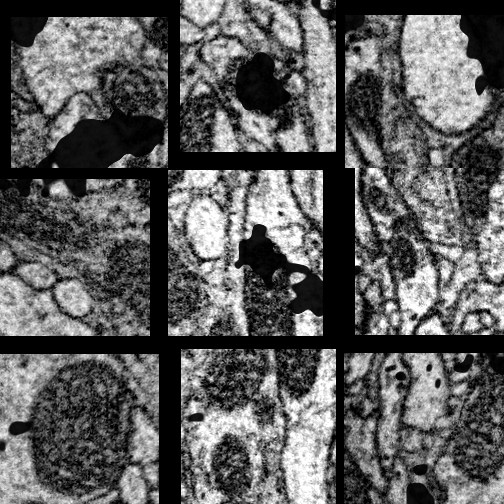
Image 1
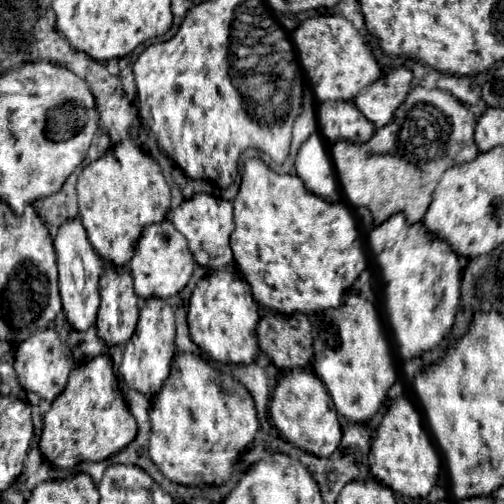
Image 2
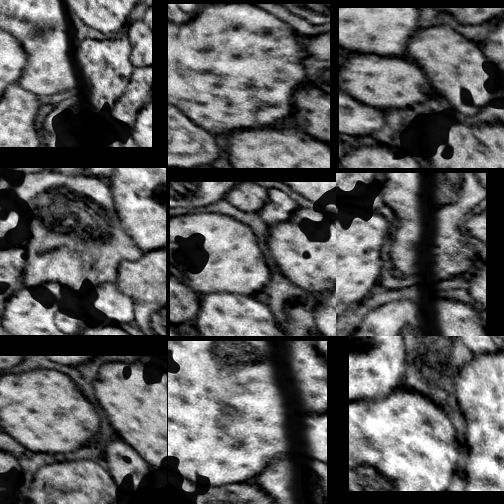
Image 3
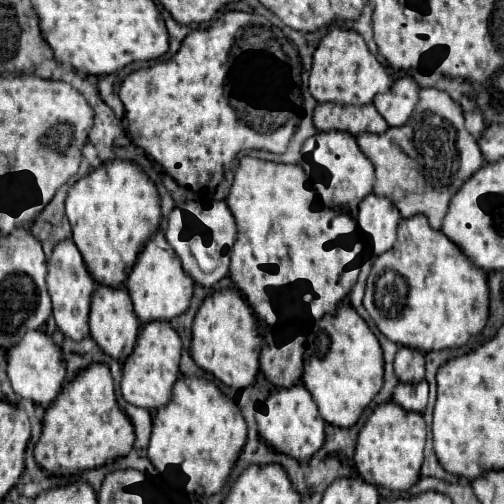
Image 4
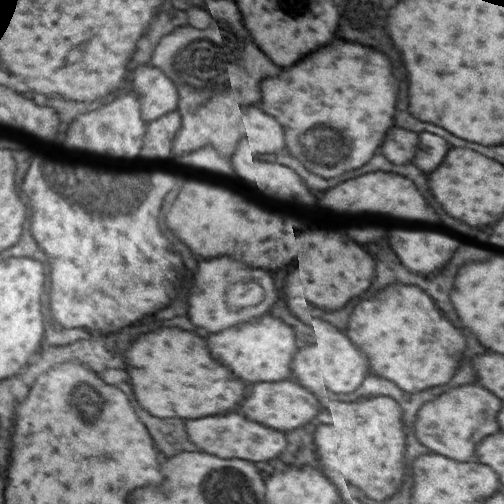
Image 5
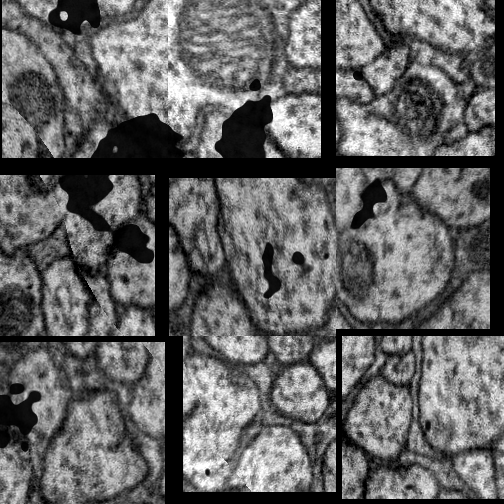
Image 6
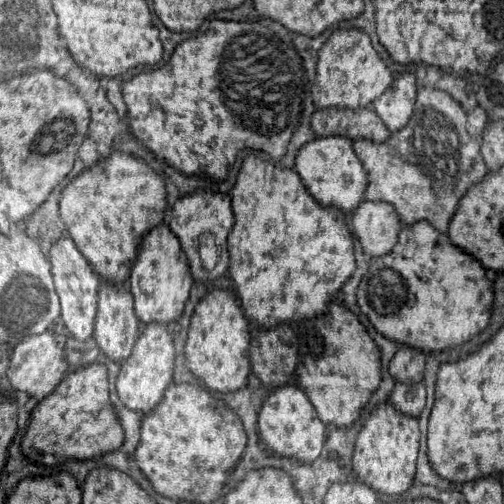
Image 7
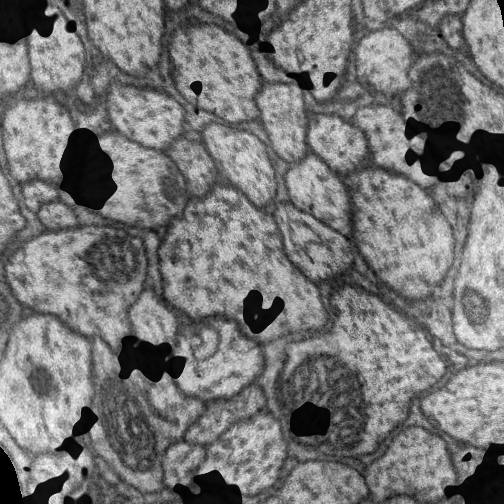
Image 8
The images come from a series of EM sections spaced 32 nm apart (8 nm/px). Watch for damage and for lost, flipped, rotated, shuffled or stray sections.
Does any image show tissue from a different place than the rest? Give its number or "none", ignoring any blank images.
1

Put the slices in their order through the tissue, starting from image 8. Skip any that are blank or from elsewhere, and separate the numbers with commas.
8, 3, 4, 5, 7, 6, 2

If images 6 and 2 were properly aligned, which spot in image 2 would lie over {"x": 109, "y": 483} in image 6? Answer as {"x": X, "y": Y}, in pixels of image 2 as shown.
{"x": 103, "y": 442}

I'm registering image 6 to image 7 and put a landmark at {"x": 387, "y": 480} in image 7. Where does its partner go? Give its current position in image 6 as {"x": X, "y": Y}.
{"x": 380, "y": 445}

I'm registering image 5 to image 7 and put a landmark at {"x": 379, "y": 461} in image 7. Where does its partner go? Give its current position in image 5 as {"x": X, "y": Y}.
{"x": 478, "y": 199}

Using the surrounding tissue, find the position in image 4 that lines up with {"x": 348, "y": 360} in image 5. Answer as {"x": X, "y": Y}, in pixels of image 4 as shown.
{"x": 154, "y": 386}

